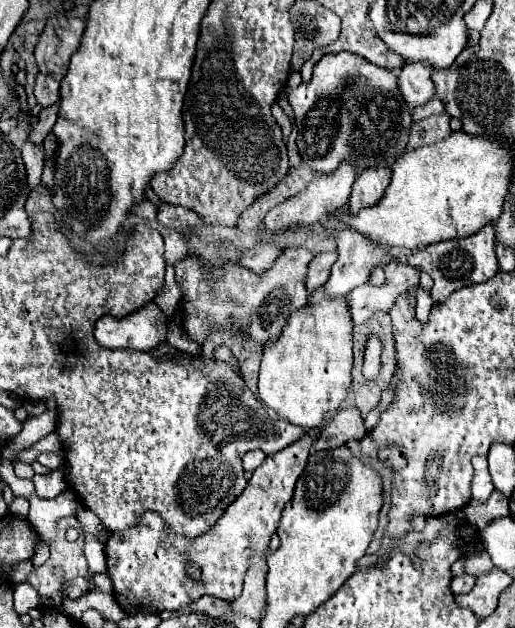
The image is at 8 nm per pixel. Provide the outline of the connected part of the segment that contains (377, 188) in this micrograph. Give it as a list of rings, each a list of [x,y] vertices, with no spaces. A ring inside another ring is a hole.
[[[368,168],[364,170],[352,186],[350,194],[350,212],[356,214],[362,208],[374,206],[384,196],[390,184],[390,168]]]

